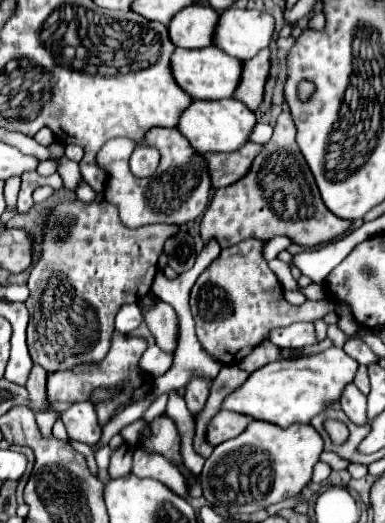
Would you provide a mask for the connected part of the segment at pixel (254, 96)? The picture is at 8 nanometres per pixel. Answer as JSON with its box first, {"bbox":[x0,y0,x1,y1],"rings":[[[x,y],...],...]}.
{"bbox":[233,48,271,110],"rings":[[[265,48],[255,58],[247,60],[243,64],[241,84],[239,84],[233,98],[243,102],[251,110],[257,110],[263,102],[263,92],[265,92],[265,82],[269,78],[269,68],[271,68],[271,50]]]}

